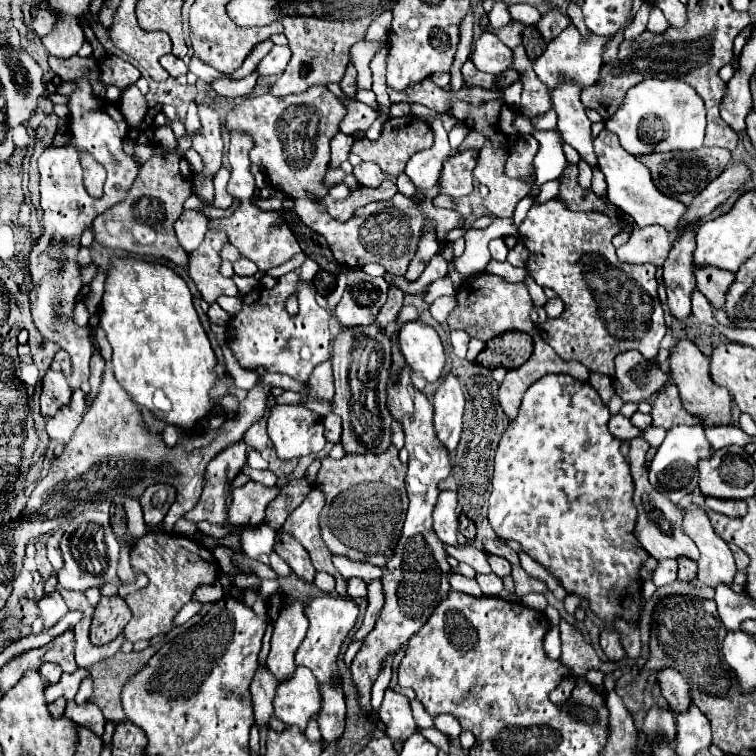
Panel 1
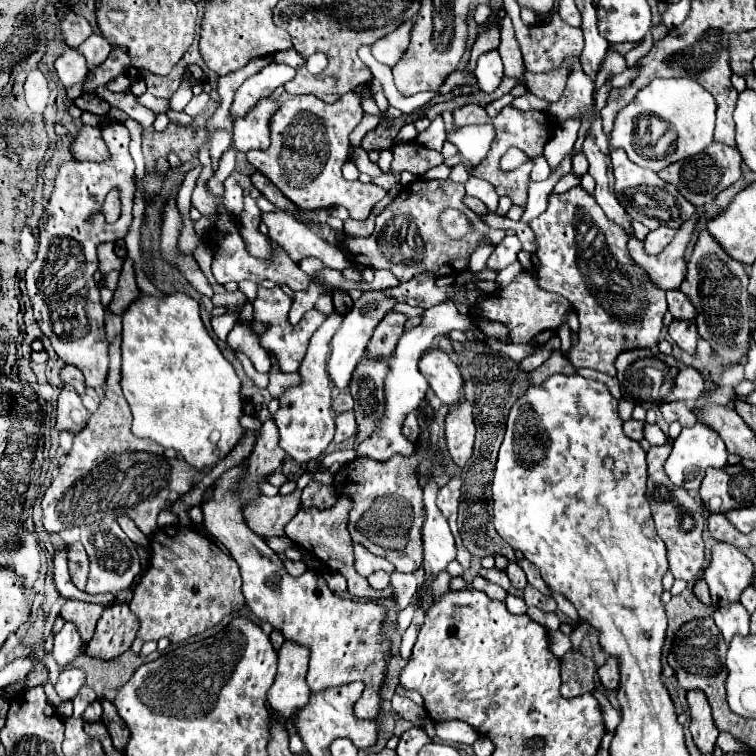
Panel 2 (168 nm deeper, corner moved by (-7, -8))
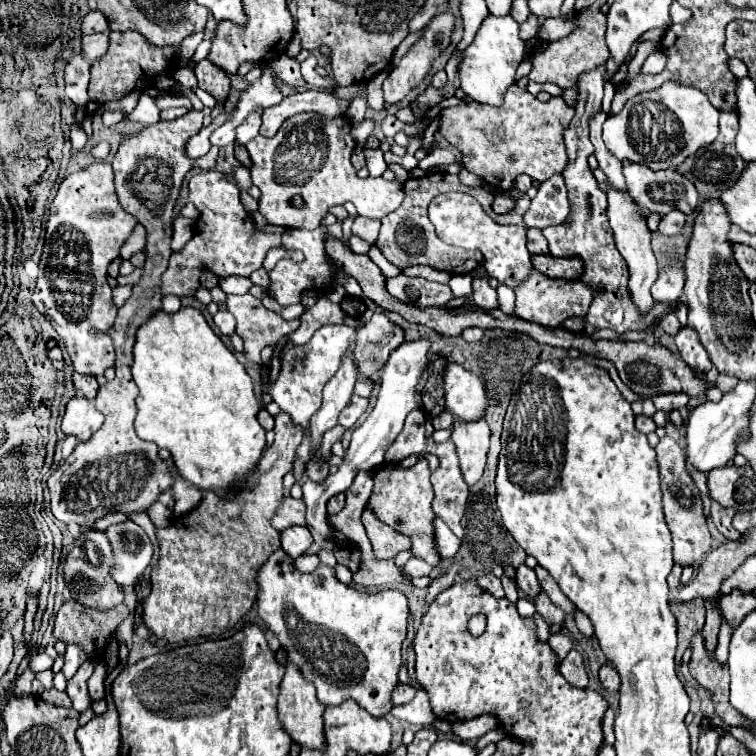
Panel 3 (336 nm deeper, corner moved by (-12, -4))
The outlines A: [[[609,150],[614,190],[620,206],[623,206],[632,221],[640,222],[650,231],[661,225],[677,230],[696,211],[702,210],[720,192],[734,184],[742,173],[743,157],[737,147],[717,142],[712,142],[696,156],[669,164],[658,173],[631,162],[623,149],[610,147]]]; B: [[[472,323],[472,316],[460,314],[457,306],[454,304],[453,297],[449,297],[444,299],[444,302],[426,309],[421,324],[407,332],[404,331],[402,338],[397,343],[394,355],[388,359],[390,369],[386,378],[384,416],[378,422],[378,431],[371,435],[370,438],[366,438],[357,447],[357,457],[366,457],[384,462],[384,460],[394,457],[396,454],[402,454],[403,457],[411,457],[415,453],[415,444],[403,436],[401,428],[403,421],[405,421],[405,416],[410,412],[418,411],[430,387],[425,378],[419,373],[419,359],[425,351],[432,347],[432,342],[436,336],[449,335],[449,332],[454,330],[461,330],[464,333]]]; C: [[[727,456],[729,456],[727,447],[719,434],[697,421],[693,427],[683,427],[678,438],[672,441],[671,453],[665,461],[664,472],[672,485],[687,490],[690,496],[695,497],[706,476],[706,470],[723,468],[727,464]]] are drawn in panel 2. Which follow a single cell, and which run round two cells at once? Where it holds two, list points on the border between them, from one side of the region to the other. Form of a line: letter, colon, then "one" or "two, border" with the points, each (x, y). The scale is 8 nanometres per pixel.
A: two, border (658, 173), (660, 177), (670, 183), (698, 209)
B: one
C: one

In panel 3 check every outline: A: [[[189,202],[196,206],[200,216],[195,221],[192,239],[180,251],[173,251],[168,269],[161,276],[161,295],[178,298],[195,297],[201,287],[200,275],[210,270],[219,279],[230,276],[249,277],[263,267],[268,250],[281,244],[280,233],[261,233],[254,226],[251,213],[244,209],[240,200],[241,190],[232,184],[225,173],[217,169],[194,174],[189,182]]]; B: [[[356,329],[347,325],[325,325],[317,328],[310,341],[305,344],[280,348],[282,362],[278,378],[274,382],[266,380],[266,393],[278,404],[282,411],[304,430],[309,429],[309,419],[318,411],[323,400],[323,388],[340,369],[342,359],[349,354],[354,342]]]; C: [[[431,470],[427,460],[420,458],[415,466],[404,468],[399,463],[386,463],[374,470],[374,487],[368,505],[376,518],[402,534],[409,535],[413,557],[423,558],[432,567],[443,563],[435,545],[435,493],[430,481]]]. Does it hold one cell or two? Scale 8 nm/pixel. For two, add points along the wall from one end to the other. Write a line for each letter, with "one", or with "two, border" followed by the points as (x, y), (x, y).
A: one
B: one
C: one

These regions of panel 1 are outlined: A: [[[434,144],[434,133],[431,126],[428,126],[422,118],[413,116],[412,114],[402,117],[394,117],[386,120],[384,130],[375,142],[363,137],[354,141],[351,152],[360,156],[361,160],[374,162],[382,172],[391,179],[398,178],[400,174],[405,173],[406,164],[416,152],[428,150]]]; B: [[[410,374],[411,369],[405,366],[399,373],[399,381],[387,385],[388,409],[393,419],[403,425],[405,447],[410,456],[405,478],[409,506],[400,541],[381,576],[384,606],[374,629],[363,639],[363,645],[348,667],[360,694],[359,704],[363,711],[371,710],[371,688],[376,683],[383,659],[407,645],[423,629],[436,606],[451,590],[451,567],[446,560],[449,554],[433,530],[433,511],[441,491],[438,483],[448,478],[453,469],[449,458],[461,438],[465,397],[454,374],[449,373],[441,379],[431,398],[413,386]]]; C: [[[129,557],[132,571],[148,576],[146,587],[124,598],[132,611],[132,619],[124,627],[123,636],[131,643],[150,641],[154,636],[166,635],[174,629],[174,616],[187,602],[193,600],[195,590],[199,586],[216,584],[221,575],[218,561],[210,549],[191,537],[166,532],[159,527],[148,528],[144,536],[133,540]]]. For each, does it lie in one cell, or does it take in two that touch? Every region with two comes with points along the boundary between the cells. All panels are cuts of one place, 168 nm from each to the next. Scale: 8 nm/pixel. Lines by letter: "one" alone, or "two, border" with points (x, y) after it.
A: one
B: two, border (431, 397), (434, 431), (450, 455)
C: one

